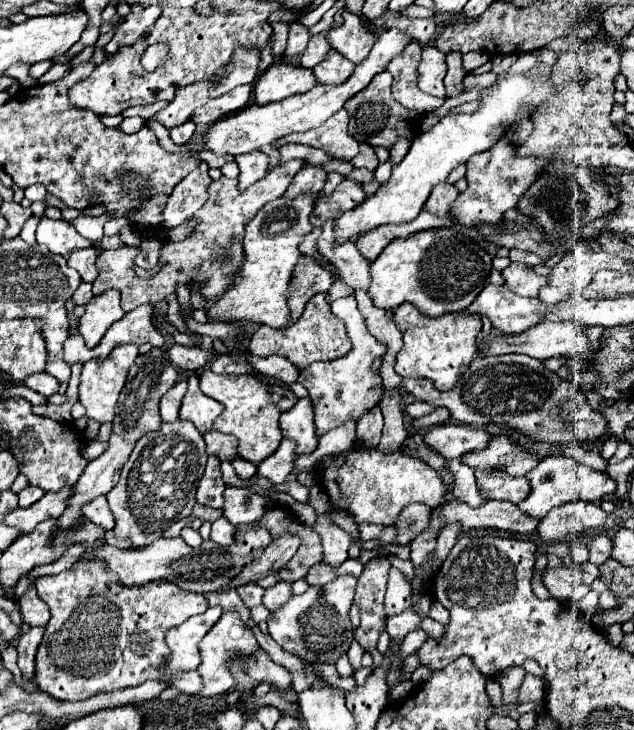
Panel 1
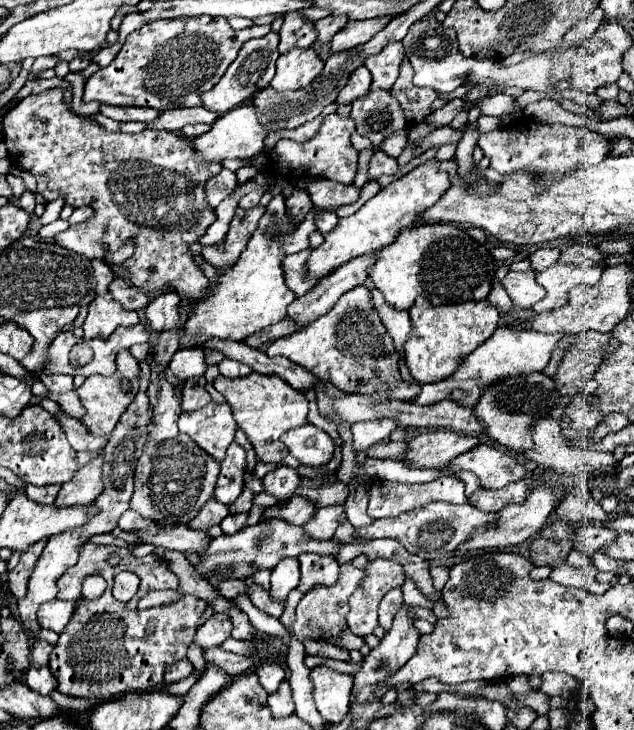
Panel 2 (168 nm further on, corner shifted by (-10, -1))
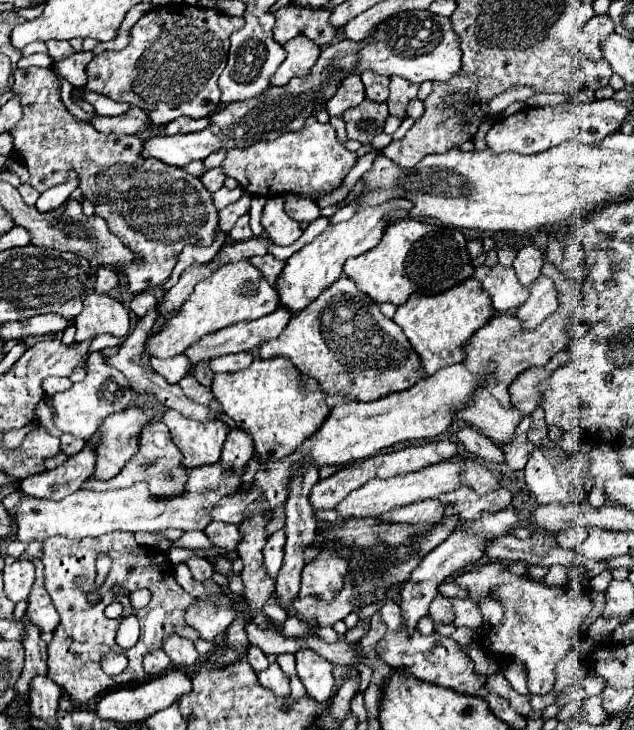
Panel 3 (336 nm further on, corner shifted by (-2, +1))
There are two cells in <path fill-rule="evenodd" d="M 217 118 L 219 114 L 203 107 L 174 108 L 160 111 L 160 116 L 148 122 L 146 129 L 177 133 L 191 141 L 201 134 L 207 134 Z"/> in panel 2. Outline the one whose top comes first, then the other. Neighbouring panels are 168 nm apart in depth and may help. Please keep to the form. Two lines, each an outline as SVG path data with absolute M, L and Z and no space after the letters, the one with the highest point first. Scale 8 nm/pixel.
M203 107L195 108L174 108L170 110L160 111L160 116L148 122L146 129L160 130L172 133L179 133L181 128L189 124L214 124L219 118L219 114L207 110Z
M189 124L184 126L184 128L181 128L178 135L185 138L185 140L191 141L201 134L207 134L210 129L211 125L209 124Z

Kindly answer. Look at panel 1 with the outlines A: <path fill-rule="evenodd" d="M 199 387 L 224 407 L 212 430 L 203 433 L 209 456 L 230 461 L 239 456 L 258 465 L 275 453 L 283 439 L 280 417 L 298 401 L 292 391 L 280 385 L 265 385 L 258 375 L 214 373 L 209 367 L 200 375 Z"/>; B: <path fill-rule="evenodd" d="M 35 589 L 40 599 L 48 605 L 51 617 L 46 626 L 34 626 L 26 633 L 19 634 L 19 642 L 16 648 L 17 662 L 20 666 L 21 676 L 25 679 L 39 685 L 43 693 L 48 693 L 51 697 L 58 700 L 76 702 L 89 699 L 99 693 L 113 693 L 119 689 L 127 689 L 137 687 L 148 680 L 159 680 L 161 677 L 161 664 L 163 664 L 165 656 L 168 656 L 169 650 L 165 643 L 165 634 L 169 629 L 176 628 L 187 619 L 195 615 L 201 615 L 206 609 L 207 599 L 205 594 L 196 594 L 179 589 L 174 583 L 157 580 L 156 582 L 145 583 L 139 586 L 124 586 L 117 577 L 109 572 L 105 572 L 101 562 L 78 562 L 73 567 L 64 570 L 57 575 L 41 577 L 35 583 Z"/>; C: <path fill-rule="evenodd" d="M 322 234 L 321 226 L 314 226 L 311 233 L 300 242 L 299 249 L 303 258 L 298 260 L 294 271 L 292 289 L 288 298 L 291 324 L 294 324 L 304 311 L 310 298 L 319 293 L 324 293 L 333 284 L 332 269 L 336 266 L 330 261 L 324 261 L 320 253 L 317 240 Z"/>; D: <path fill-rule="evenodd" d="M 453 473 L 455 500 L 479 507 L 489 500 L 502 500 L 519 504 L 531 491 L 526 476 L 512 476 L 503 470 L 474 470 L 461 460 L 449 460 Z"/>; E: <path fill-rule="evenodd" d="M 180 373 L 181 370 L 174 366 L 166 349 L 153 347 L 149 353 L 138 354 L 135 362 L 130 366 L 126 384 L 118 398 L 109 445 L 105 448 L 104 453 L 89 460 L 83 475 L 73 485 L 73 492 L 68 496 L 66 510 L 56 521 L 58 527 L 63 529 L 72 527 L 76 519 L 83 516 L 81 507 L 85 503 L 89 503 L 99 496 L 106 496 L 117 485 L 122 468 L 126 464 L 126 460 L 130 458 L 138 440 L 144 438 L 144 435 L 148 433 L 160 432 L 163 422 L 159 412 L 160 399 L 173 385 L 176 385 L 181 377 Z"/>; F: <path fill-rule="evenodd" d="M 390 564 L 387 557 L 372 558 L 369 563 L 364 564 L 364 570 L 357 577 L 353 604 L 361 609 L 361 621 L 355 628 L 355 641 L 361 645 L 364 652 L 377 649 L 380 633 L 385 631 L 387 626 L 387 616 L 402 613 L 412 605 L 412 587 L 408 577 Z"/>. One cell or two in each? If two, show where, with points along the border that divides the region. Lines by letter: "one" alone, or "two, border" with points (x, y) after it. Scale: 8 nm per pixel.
A: two, border (212, 430), (232, 435), (236, 439), (237, 455)
B: two, border (45, 626), (34, 658), (35, 681)
C: two, border (303, 256), (307, 255), (325, 268), (331, 269)
D: two, border (475, 470), (475, 485), (489, 499)
E: one
F: two, border (390, 566), (387, 569), (386, 588), (384, 590), (384, 610), (387, 615)

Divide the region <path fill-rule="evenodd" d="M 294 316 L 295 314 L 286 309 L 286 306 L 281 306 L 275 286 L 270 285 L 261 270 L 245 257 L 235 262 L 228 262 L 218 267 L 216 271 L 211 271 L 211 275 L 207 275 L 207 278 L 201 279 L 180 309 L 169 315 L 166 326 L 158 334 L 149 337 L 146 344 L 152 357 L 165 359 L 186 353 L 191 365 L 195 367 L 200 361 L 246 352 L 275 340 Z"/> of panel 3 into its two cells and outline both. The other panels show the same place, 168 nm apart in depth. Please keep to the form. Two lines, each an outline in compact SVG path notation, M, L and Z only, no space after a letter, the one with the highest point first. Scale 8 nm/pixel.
M247 257L228 262L211 271L211 275L196 284L186 302L177 312L169 315L166 326L147 339L149 352L155 358L170 358L185 353L192 345L213 332L242 320L254 320L275 312L281 306L278 291L264 278L261 270Z
M279 306L275 312L262 316L262 318L235 322L235 324L230 324L230 326L218 330L218 332L213 332L209 337L202 338L197 345L190 346L189 349L185 350L186 356L188 356L191 365L195 367L200 361L210 361L211 358L252 350L256 346L259 347L261 344L278 338L294 316L295 314L286 309L286 306Z

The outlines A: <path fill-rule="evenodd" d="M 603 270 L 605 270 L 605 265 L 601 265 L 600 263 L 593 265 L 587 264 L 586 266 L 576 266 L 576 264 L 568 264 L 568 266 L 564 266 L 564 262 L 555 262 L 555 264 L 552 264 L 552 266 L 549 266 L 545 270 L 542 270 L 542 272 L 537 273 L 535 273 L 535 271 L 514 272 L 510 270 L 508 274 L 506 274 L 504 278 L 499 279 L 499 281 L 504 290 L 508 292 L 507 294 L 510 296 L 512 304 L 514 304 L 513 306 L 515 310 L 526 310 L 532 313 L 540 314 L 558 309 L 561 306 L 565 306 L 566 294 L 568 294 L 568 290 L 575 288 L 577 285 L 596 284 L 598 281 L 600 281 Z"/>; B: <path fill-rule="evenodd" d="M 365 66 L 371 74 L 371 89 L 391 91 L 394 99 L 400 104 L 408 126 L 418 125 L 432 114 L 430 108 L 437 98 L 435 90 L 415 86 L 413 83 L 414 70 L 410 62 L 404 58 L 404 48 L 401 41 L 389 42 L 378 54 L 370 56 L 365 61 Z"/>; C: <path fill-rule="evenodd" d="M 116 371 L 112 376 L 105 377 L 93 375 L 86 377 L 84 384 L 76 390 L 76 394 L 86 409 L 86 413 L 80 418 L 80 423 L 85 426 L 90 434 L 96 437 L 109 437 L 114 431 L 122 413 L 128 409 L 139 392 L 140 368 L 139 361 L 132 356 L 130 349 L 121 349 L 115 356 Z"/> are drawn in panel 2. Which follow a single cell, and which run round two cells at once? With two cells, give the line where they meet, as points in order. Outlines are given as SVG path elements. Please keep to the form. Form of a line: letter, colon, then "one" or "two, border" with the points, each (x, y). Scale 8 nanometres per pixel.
A: two, border (536, 273), (535, 280), (545, 293), (530, 310)
B: two, border (404, 58), (401, 61), (391, 91)
C: one

